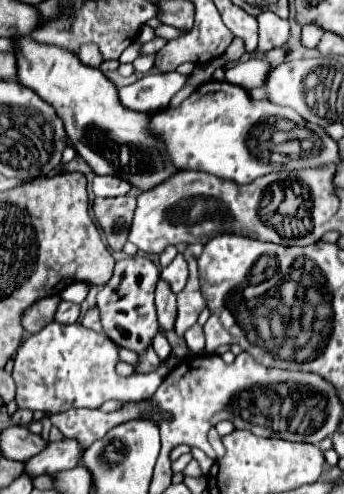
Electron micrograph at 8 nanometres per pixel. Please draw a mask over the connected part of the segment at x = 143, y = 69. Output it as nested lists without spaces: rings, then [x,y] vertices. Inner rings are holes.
[[[139,56],[139,58],[133,60],[133,68],[135,68],[137,74],[147,74],[151,70],[153,62],[155,62],[153,56]]]

